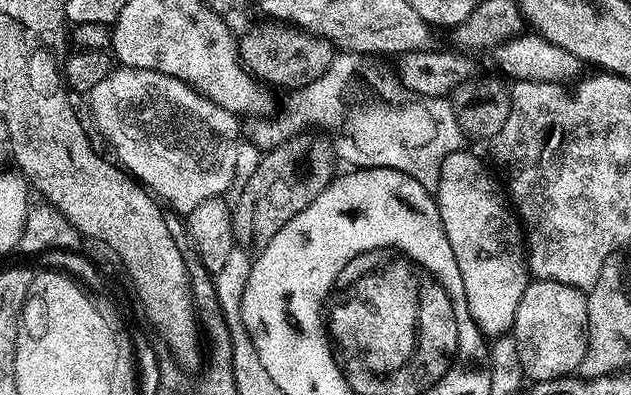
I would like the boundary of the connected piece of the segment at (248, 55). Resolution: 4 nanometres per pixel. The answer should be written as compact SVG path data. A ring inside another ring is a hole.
M264 23L248 29L238 37L240 61L257 82L281 85L284 91L314 83L330 67L334 46L322 37L313 36L289 24Z

